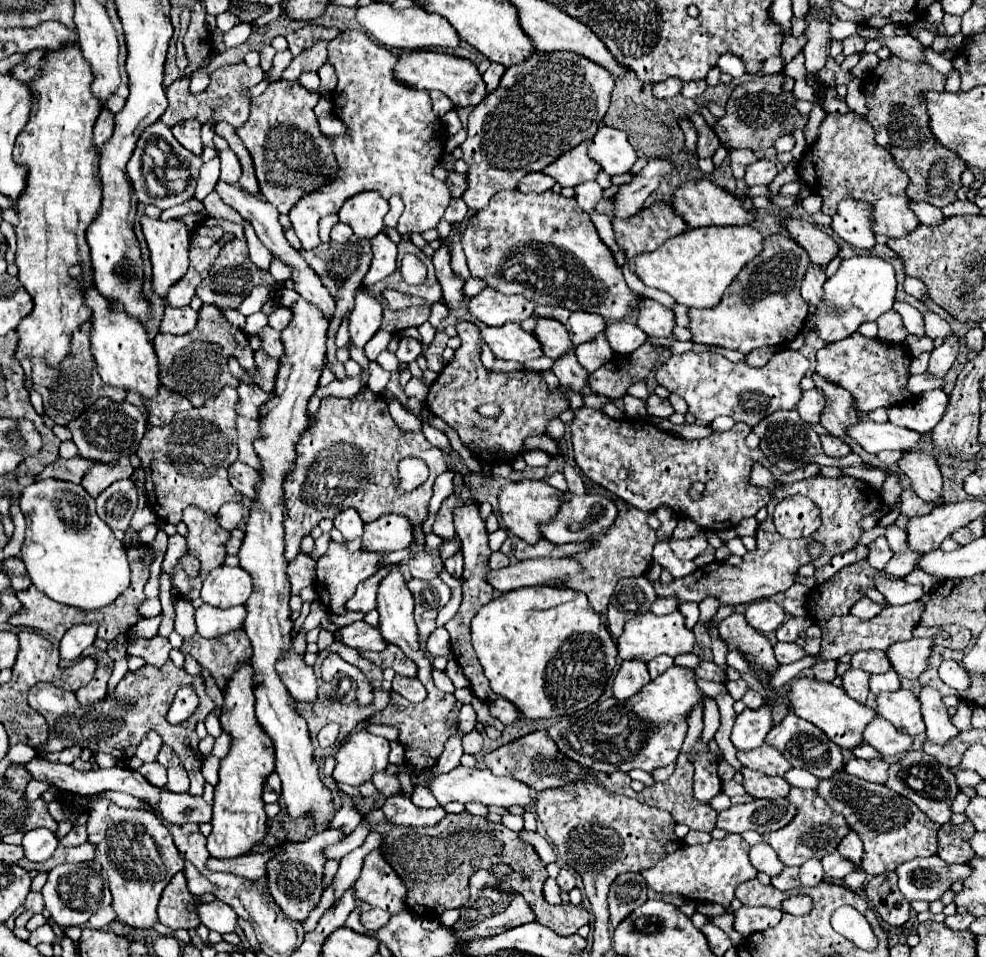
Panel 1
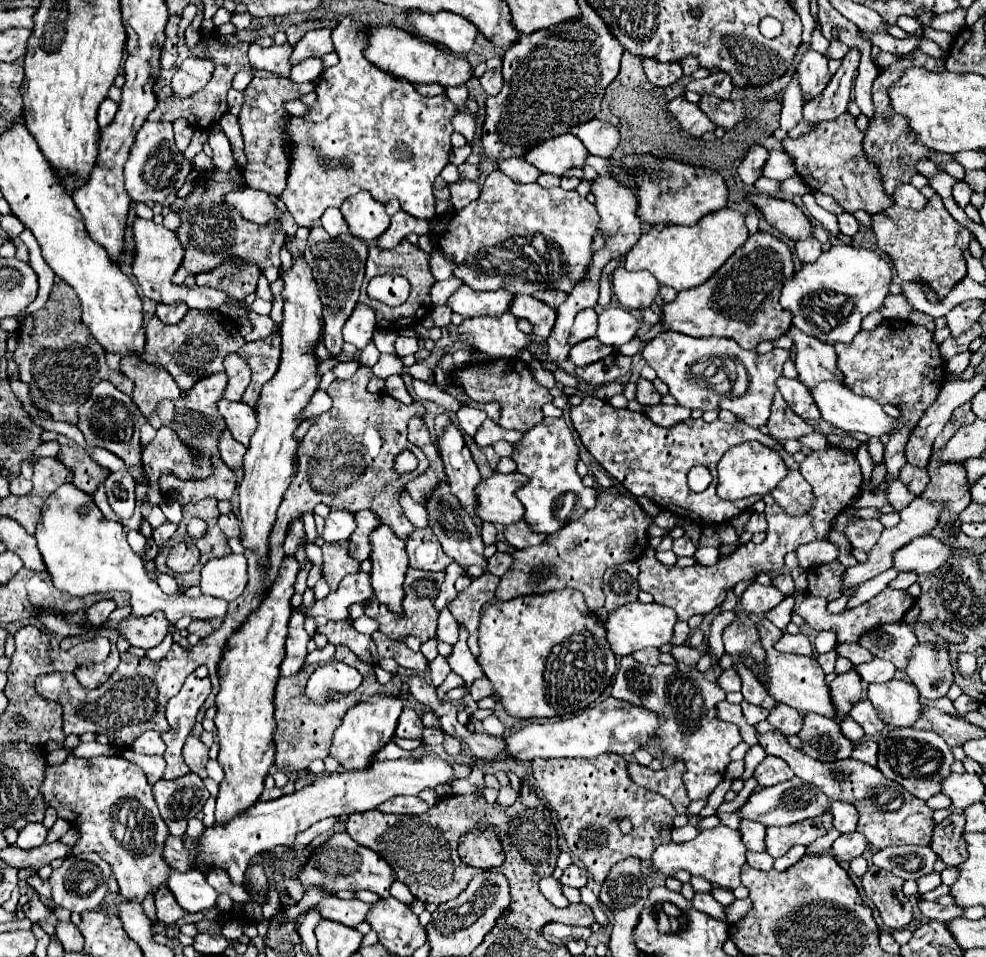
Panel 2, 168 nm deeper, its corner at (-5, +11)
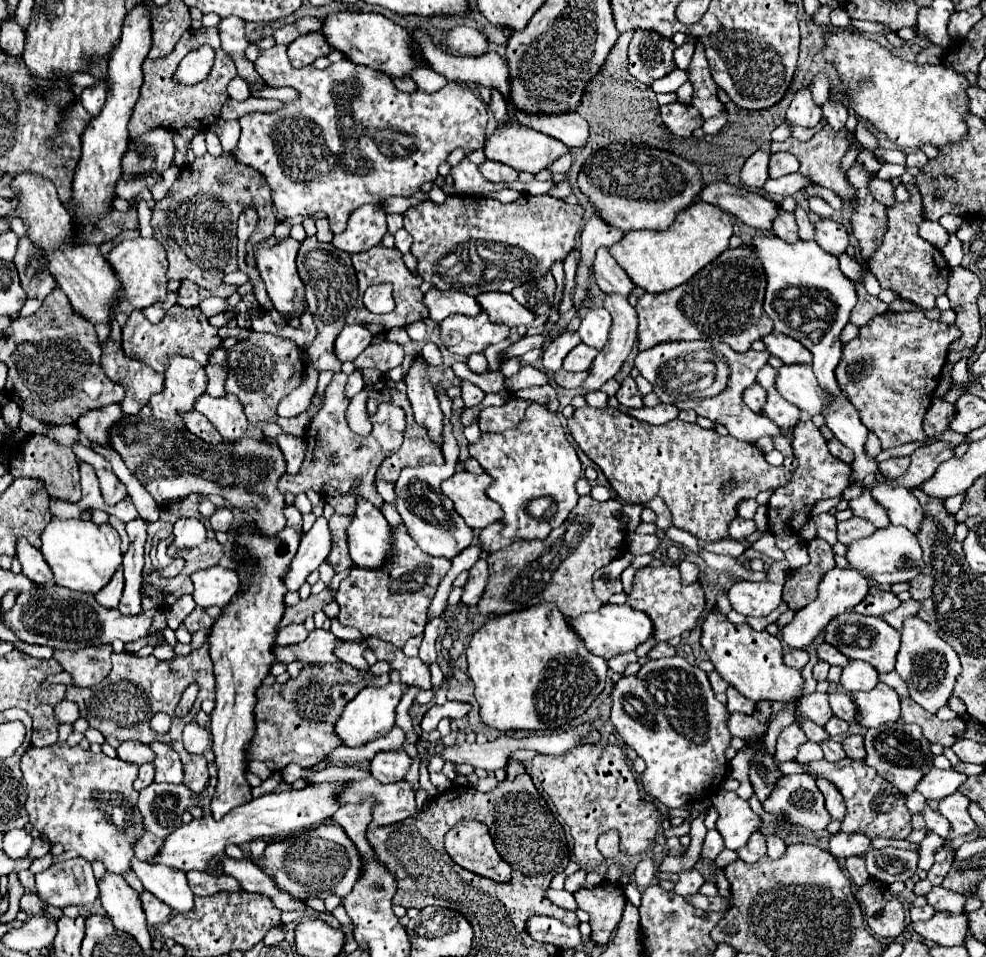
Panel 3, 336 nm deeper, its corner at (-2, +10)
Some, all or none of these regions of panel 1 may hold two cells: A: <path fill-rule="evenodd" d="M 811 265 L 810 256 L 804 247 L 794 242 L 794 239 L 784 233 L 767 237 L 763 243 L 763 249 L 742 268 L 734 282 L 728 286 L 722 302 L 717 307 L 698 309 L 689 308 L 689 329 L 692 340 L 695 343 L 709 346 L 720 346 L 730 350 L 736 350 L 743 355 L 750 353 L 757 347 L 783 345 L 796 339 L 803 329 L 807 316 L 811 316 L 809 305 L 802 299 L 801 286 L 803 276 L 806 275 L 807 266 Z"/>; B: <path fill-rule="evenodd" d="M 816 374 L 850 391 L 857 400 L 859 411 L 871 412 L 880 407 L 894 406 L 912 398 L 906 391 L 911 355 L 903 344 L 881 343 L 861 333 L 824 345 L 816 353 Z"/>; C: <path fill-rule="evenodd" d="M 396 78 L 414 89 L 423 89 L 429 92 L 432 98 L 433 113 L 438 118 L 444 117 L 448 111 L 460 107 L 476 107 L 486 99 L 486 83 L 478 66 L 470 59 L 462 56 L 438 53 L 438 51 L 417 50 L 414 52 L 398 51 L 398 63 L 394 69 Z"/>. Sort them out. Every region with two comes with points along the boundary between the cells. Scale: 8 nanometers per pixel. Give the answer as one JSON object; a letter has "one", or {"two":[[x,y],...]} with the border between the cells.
{"A":"one","B":"one","C":{"two":[[429,92],[432,89],[440,91],[455,107]]}}

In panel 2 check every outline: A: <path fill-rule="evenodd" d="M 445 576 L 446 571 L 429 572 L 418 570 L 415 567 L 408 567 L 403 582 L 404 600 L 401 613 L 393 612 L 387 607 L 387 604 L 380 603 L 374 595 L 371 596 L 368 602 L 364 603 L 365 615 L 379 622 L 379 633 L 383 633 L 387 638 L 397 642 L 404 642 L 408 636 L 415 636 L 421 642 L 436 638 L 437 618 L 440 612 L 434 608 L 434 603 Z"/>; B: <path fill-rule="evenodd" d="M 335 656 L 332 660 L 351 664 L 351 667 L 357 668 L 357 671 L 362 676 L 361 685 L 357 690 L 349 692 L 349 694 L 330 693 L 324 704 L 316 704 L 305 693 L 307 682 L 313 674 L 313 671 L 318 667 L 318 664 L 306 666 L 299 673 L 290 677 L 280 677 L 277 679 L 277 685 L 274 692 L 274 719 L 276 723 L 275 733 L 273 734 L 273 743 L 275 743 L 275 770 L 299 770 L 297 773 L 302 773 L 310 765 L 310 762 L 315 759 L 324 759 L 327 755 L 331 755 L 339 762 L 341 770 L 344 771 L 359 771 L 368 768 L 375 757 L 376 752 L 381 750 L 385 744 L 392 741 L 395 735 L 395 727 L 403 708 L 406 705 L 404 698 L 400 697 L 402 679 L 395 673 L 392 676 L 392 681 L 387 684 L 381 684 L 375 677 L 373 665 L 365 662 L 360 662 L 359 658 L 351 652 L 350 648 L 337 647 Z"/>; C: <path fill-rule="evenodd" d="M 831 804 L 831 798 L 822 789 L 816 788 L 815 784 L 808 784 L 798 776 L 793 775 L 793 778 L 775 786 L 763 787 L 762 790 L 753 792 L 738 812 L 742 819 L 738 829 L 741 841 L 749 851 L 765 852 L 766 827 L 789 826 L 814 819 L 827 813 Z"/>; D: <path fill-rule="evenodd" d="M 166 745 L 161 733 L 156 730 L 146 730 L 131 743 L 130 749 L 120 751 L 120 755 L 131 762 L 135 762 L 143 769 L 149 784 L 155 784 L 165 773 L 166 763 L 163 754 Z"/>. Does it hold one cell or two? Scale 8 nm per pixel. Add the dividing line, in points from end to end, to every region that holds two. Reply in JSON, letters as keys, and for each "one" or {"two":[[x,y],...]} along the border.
{"A":"one","B":{"two":[[399,697],[380,692],[355,703],[342,716],[335,728],[330,753]]},"C":{"two":[[742,819],[757,819],[766,826]]},"D":{"two":[[130,749],[141,754],[161,756]]}}

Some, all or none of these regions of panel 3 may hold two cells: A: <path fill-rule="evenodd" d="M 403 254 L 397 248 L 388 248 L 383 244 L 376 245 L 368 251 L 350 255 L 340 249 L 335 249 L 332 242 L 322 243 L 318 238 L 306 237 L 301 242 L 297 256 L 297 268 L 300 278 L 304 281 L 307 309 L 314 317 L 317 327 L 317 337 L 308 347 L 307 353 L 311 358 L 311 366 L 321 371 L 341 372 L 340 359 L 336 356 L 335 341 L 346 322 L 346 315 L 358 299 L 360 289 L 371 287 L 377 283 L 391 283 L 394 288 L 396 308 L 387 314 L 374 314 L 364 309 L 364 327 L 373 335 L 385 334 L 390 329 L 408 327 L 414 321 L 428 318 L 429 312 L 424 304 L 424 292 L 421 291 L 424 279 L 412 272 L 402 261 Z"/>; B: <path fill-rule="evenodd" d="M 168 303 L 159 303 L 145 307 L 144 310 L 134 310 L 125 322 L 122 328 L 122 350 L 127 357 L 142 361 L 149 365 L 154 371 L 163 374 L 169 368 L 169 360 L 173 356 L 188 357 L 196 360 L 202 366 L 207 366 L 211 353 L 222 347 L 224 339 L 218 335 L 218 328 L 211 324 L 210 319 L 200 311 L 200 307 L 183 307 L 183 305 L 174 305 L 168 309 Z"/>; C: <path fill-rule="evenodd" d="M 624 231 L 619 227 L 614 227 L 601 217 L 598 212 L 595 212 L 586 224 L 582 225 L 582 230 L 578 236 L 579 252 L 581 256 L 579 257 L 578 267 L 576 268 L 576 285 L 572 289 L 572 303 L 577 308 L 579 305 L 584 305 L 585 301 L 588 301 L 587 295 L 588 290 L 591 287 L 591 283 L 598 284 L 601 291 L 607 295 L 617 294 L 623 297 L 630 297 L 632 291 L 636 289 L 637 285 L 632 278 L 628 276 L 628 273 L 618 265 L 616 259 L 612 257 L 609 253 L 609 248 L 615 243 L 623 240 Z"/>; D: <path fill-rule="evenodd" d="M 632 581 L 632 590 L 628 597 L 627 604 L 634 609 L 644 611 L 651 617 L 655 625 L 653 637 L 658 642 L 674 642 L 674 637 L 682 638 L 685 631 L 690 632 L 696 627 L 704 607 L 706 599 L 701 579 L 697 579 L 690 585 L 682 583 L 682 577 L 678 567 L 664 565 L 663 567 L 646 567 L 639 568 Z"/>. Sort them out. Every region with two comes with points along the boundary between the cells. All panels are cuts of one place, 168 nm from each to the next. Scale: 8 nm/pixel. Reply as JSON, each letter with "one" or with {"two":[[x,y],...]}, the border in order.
{"A":{"two":[[353,255],[351,263],[354,267],[358,284]]},"B":{"two":[[168,309],[157,323],[150,321],[141,310]]},"C":{"two":[[608,248],[602,247],[595,254],[591,268],[592,280]]},"D":"one"}

